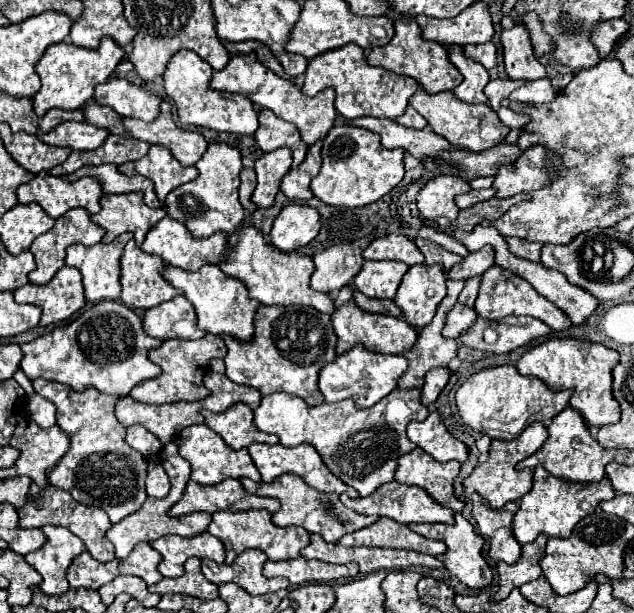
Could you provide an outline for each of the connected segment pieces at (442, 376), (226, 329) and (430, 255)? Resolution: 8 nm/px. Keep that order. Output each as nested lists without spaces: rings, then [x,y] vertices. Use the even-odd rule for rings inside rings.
[[[436,367],[426,373],[426,383],[422,387],[422,403],[424,405],[430,405],[436,401],[436,397],[444,389],[448,377],[450,377],[450,369],[446,369],[446,367]]]
[[[204,265],[200,271],[184,271],[178,267],[168,267],[164,271],[166,281],[184,291],[184,297],[194,305],[198,315],[198,327],[212,335],[230,335],[238,341],[248,343],[254,337],[254,315],[258,303],[246,293],[246,287],[238,279],[232,279],[220,271],[218,265]]]
[[[416,239],[414,243],[416,243],[418,249],[424,253],[426,263],[428,263],[428,265],[436,265],[436,263],[442,265],[442,267],[444,267],[444,273],[448,273],[454,263],[460,263],[460,261],[462,261],[460,255],[450,253],[450,251],[446,251],[442,245],[436,245],[436,243],[432,243],[432,241]]]

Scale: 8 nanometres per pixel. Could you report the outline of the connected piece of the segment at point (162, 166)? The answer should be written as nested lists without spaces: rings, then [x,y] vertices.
[[[152,145],[146,157],[136,163],[124,163],[118,171],[124,175],[144,175],[154,181],[160,203],[164,203],[172,189],[198,177],[196,167],[182,167],[180,161],[176,161],[176,157],[172,157],[172,153],[162,145]]]

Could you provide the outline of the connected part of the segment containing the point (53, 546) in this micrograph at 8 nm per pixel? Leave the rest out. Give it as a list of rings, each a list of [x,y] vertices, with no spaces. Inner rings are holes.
[[[42,527],[48,541],[38,551],[28,553],[24,559],[42,575],[40,589],[46,595],[62,595],[70,589],[66,571],[74,557],[84,553],[84,543],[64,527]]]

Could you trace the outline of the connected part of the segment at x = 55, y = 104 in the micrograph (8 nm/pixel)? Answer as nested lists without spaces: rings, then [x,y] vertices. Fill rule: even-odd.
[[[104,37],[100,49],[84,49],[74,43],[56,43],[46,49],[42,59],[36,63],[36,73],[42,79],[40,91],[34,95],[34,111],[38,117],[44,117],[48,109],[64,109],[74,111],[86,105],[94,95],[94,87],[98,83],[106,83],[114,73],[116,65],[124,59],[124,49],[114,43],[114,39]]]

